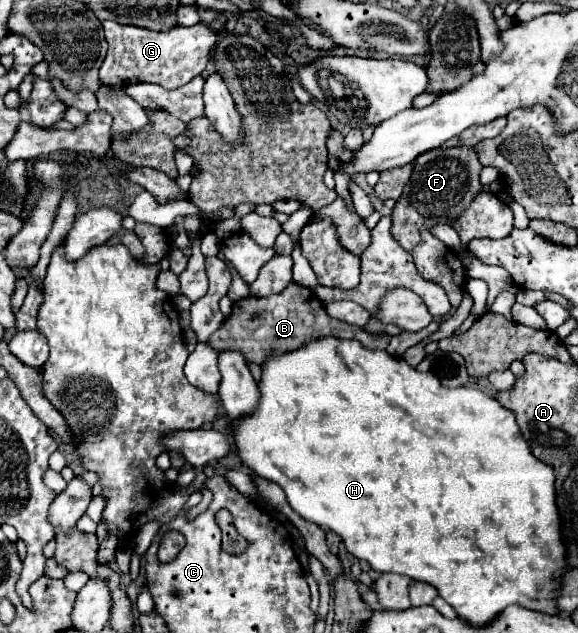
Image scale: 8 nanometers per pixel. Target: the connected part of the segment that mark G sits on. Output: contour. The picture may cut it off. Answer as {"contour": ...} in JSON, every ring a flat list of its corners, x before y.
{"contour":[[104,21,102,25,104,25,106,41,108,41,108,53,106,53,106,59,100,67,100,79,102,79,102,83,114,85,114,87,142,83,142,81,162,85,164,89,182,87,206,69,206,65,210,61,210,55,214,51,214,43,218,43,218,33,204,23,196,23,192,27,176,25,170,31,152,31,152,29,134,27,134,25,120,25,116,21]]}

